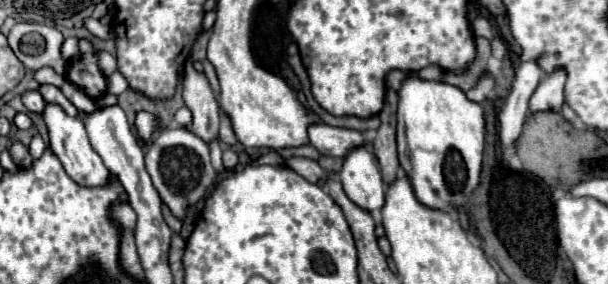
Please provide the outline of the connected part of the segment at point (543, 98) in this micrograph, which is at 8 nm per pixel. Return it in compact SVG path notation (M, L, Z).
M554 71L546 75L530 99L530 113L538 111L560 113L564 105L564 81L566 81L564 71Z

